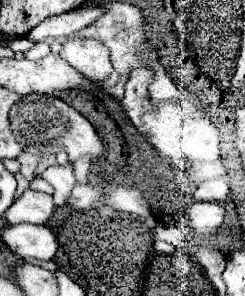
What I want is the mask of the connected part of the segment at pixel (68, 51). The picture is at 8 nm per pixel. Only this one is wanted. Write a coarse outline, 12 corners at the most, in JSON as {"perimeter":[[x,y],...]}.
{"perimeter":[[69,38],[61,58],[91,80],[113,72],[95,38]]}

